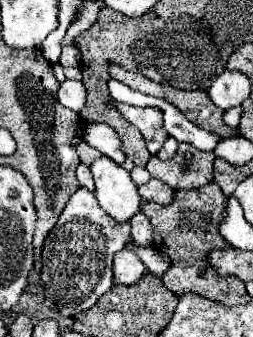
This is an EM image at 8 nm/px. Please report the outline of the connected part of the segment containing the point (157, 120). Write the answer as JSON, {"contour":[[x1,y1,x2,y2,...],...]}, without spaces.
{"contour":[[115,102,115,108,121,112,121,116,139,128,139,132,145,138,147,150,151,154,157,154,167,140,167,130,163,128,163,112,157,108,137,108,137,106,127,106,121,102]]}

